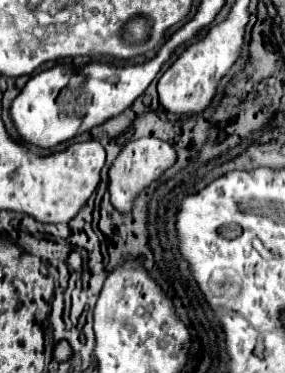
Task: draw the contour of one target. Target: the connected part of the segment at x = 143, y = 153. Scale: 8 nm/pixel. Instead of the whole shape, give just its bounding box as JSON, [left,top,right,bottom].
[109,137,177,213]

